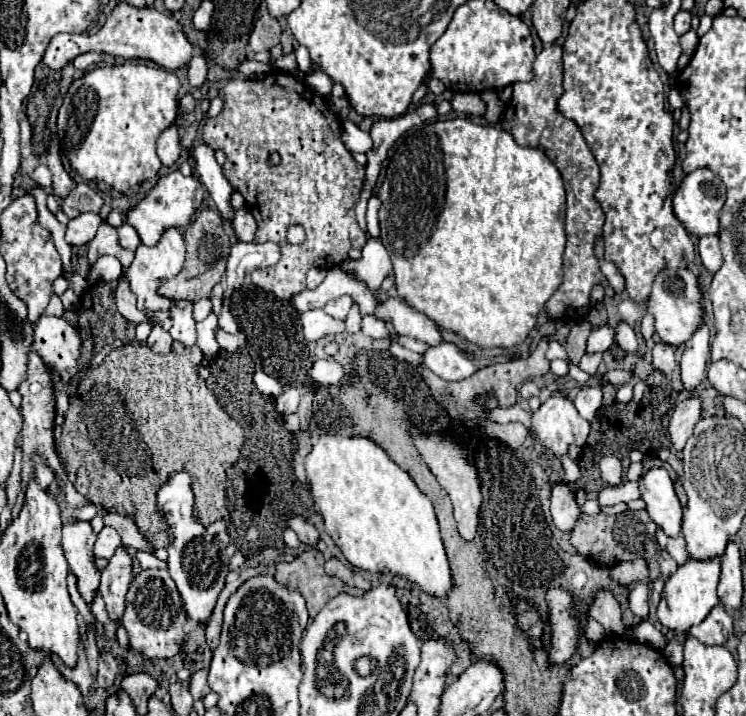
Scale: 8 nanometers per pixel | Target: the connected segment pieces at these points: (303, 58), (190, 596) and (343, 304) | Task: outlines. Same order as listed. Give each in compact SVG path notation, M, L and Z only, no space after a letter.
M298 45L298 47L294 49L294 53L296 53L296 63L298 63L298 69L300 69L304 75L312 73L314 69L312 69L312 59L310 59L308 49L306 49L304 45Z
M176 471L174 475L170 475L170 479L164 481L156 493L156 505L168 525L170 545L168 545L166 563L168 563L170 577L176 581L176 587L180 591L186 617L200 625L206 625L212 617L218 593L224 587L226 565L220 557L218 545L212 545L212 537L208 537L206 527L194 515L192 475L188 471Z
M344 295L344 297L338 297L338 299L332 299L330 303L326 303L326 307L324 307L324 311L330 315L330 317L334 317L334 319L346 319L346 315L348 315L348 311L350 311L350 307L352 307L352 299L348 297L348 295Z

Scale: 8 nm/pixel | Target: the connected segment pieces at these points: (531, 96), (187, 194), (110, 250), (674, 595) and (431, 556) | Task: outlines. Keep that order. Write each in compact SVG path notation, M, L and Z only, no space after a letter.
M552 44L544 47L542 53L534 61L534 79L528 83L514 83L512 97L506 103L503 128L512 133L514 141L522 147L538 147L542 149L558 167L558 171L564 177L566 185L566 253L563 256L563 280L562 285L556 289L556 293L546 303L546 313L554 321L566 321L566 323L580 323L580 309L590 309L590 293L596 285L604 287L606 297L614 297L614 289L610 287L608 279L600 271L598 257L594 253L596 239L602 237L604 227L604 213L594 199L594 193L598 189L600 171L594 161L594 155L590 147L586 145L578 125L572 119L566 119L558 111L558 99L564 93L562 81L564 81L564 69L562 69L563 50L560 45Z
M172 171L170 175L158 179L156 187L128 213L126 223L138 231L142 245L150 247L158 243L162 231L166 231L168 227L186 227L200 205L202 205L202 183L196 177L184 177L180 171Z
M102 223L96 237L90 241L90 247L88 247L88 272L100 255L114 255L114 257L120 259L120 263L124 267L128 267L132 263L132 259L134 259L132 251L126 251L126 249L122 249L118 245L118 233L108 223Z
M710 557L704 561L698 559L688 559L684 565L678 567L674 575L666 579L664 587L664 603L668 607L666 613L660 611L658 607L658 617L664 627L672 629L674 633L686 633L692 625L698 625L700 621L706 619L710 609L720 601L716 595L716 585L720 577L720 557Z
M322 435L306 455L304 465L314 509L322 515L326 533L334 539L334 543L354 567L370 573L390 571L394 575L406 575L410 585L420 587L430 595L446 597L446 593L452 589L452 579L434 507L410 479L410 475L406 475L406 471L402 471L376 441L368 437Z

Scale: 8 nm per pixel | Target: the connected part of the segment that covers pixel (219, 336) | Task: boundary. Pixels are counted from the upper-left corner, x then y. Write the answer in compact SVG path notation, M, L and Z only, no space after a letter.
M220 329L220 331L216 333L216 341L218 341L218 345L222 345L224 351L234 353L234 355L240 355L242 343L240 343L240 339L238 339L236 335L228 335L228 333L224 333L224 331Z

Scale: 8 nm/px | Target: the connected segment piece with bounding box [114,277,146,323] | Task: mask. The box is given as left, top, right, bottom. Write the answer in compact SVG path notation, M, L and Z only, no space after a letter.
M118 279L118 289L114 293L114 301L116 301L116 309L120 311L120 315L132 323L142 323L146 321L146 313L140 311L136 307L136 295L130 291L126 279Z

